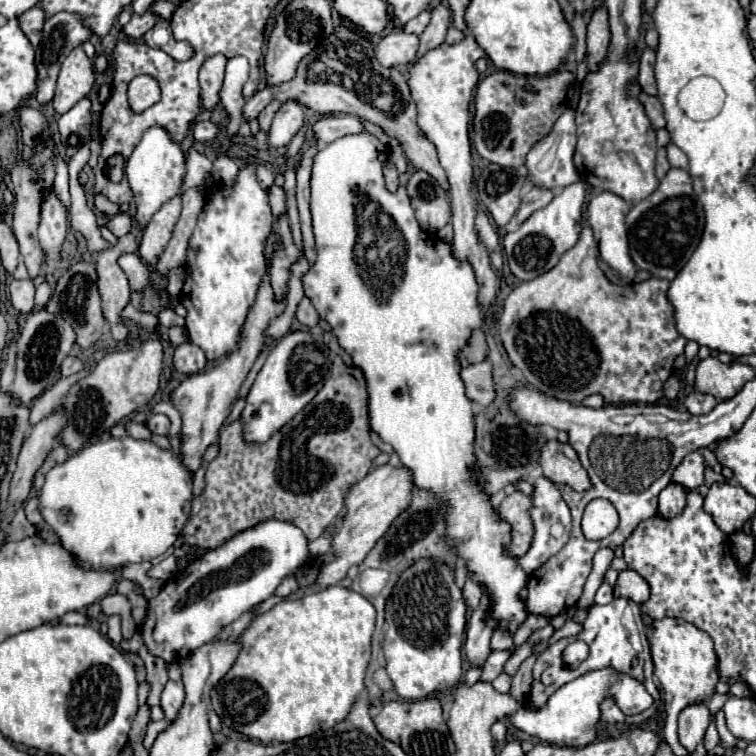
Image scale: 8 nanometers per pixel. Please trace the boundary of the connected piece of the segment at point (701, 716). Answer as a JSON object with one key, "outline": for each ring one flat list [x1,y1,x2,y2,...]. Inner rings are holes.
{"outline":[[704,701,692,703,680,711,678,717,678,737,680,743,692,753,696,745,702,741,708,723,712,721,712,713]]}

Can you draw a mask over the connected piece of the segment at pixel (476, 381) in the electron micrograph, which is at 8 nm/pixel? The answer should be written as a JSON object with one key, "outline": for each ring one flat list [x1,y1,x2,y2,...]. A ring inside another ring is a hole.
{"outline":[[482,361,482,363,476,363,476,365,462,369,460,377,466,385,466,395,474,403,480,403,486,407,496,399,496,387,494,387,490,361]]}

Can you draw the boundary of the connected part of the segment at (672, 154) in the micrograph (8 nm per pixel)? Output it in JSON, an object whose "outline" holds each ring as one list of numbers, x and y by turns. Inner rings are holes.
{"outline":[[670,143,670,145,666,145,666,151,668,151,668,161,670,161,672,167,676,167,676,169,688,169,688,159,686,159,686,155,678,147,674,147]]}

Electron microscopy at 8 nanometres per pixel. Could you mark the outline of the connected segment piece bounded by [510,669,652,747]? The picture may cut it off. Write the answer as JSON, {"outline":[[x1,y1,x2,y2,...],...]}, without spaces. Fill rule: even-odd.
{"outline":[[612,669,606,671,590,671,576,681,570,681,568,685,562,685,542,709,530,709,525,703,522,704,518,713,510,717,510,723,518,727,520,731,534,735,542,741,556,743,556,745,572,745,572,747,584,747,596,739,598,727,600,727,600,707,598,701,604,697,614,697,617,705,625,715,634,715,646,711,652,705,652,695,642,687,640,681,616,675]]}

